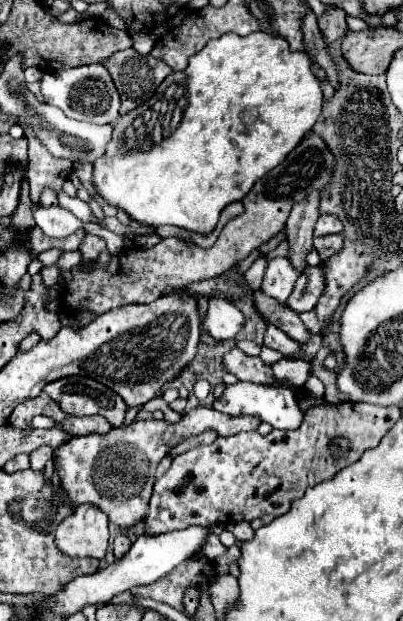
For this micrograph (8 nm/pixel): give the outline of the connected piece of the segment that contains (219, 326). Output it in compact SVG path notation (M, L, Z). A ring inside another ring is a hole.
M212 298L202 320L202 330L216 342L230 340L244 326L242 312L224 298Z

